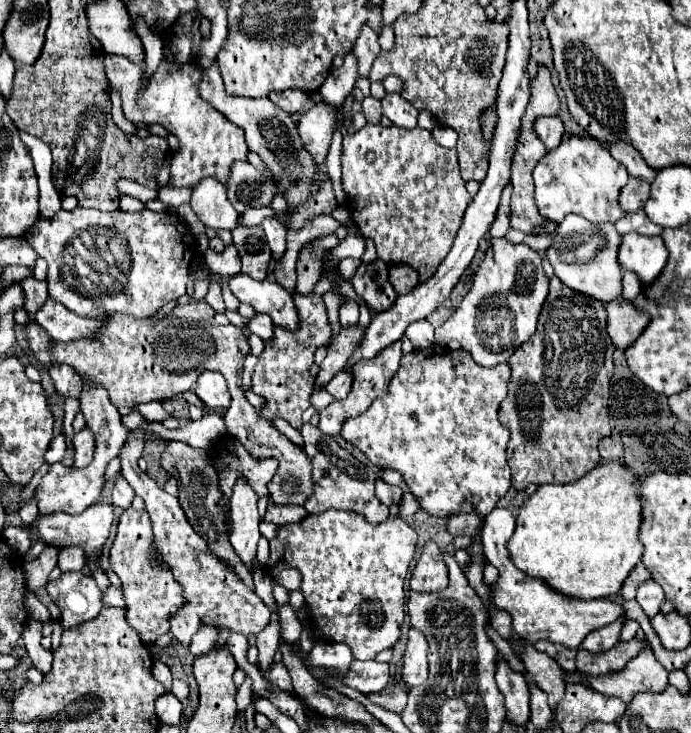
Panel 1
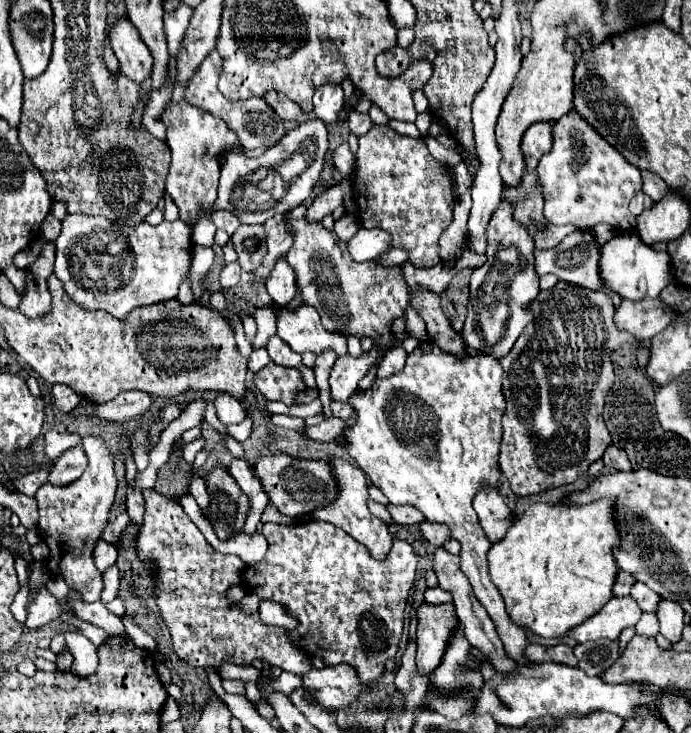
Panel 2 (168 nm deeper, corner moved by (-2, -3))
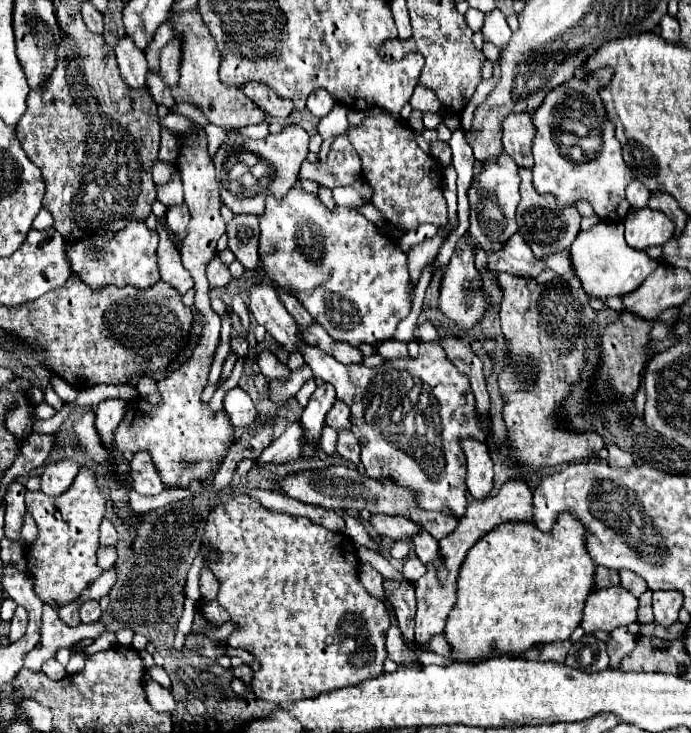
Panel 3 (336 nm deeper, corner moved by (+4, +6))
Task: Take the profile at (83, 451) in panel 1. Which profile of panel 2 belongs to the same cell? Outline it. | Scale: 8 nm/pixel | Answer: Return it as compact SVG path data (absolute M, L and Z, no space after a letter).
M81 446L69 448L51 466L49 482L59 484L59 486L71 484L73 480L81 478L81 474L85 472L85 466L87 466L87 456L85 456L83 448Z

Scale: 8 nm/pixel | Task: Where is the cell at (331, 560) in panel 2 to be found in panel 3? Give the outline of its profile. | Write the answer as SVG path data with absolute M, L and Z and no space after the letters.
M241 493L241 495L235 495L231 501L215 507L211 513L209 513L209 519L207 519L207 529L203 533L203 541L201 541L201 549L207 553L207 551L217 551L219 553L219 559L217 561L209 561L209 569L213 571L213 575L219 579L219 597L217 601L231 613L231 621L235 623L235 631L229 635L227 643L235 649L245 649L249 651L251 655L255 655L255 659L259 661L259 671L255 671L253 675L253 681L251 681L251 687L253 687L253 693L259 697L259 699L265 699L265 701L271 701L271 703L277 703L277 705L285 705L285 703L291 703L291 701L299 701L299 699L311 699L315 695L319 695L321 691L333 691L333 689L341 689L341 687L349 687L349 685L359 685L361 681L365 679L373 679L375 675L381 675L383 673L383 661L387 657L387 651L385 651L385 633L391 625L391 619L389 619L389 611L385 611L385 605L371 597L365 587L361 585L359 581L359 575L357 575L357 569L359 569L359 561L357 561L357 555L355 555L355 545L341 533L333 533L333 531L327 531L325 527L319 527L315 523L311 523L309 519L305 517L295 517L295 515L289 515L289 513L281 513L281 511L271 511L267 507L263 507L257 499Z

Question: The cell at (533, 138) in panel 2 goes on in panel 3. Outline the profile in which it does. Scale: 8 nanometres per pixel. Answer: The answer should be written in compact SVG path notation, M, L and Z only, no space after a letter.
M511 113L503 119L503 147L505 153L511 155L519 167L533 167L533 137L535 127L531 127L531 117L527 113Z

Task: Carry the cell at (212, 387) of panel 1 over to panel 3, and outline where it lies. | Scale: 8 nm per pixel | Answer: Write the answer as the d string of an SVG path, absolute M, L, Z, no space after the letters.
M235 387L225 395L223 407L229 413L235 427L249 427L259 417L251 397L241 387Z

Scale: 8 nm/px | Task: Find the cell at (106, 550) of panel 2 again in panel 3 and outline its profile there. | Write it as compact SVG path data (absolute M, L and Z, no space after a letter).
M99 547L99 551L97 551L97 565L99 565L103 571L111 569L111 567L115 565L115 561L117 561L115 547Z

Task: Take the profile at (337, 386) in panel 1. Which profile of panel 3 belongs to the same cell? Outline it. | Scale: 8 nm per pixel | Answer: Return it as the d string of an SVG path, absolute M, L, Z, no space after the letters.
M335 401L333 409L327 413L327 421L329 427L333 427L337 433L339 431L351 431L351 415L349 415L349 407L343 401Z

